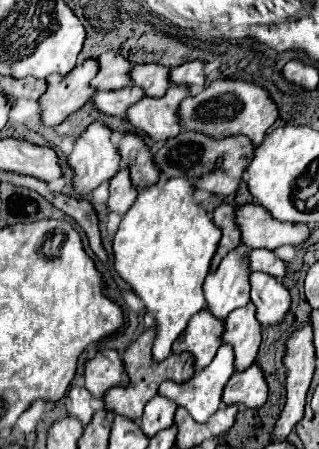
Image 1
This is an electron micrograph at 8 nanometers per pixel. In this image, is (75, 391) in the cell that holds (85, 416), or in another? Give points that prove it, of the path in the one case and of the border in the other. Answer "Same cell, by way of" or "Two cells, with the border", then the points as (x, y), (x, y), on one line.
Same cell, by way of (80, 404)

